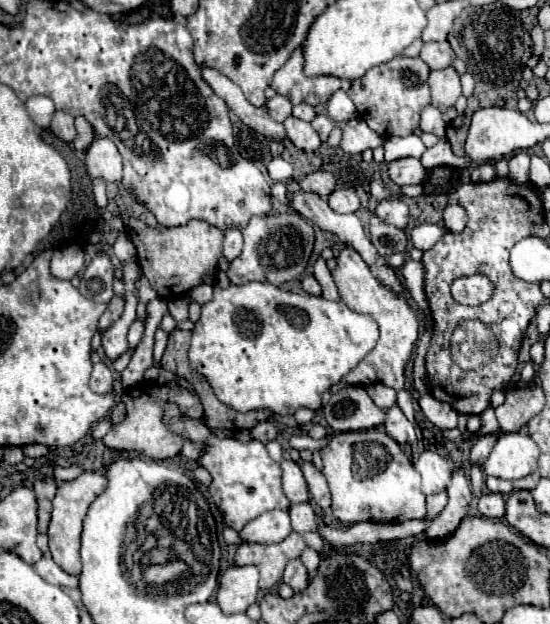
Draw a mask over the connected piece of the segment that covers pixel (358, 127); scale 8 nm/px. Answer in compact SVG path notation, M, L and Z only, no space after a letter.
M350 119L344 127L342 127L342 141L340 141L340 149L344 153L362 153L366 149L374 149L378 145L382 145L382 137L372 131L364 119Z

